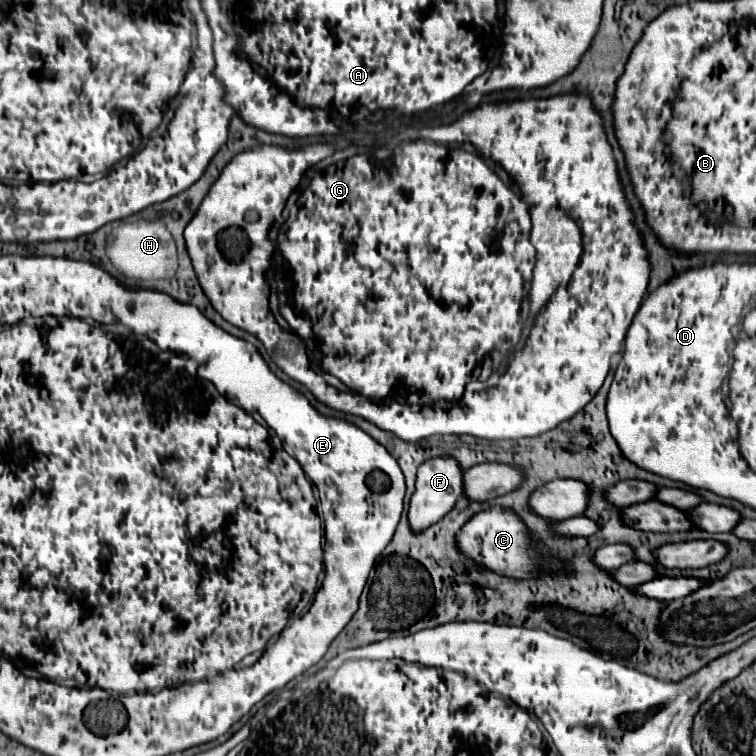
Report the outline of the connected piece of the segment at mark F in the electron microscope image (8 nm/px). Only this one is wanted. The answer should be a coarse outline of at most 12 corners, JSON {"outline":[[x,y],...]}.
{"outline":[[450,456],[420,464],[408,520],[420,532],[464,494]]}

